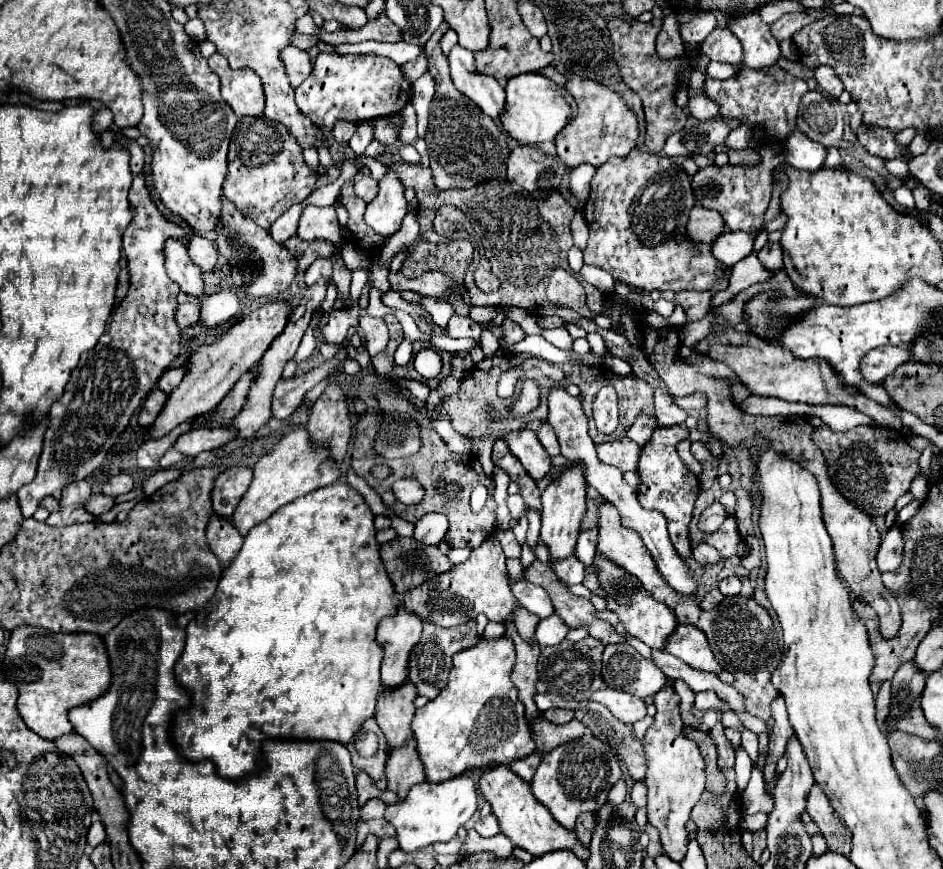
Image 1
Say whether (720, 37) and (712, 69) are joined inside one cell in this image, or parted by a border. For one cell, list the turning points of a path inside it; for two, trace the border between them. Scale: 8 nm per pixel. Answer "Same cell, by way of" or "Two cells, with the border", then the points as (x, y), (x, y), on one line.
Two cells, with the border (710, 61), (719, 61), (722, 63), (727, 63), (733, 65), (736, 69)

